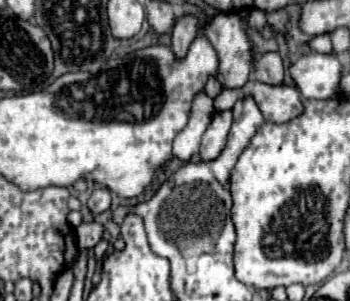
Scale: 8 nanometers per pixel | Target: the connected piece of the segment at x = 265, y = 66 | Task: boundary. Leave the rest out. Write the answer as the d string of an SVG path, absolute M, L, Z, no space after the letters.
M264 53L258 59L252 59L252 75L270 85L280 85L284 79L284 67L278 53Z

